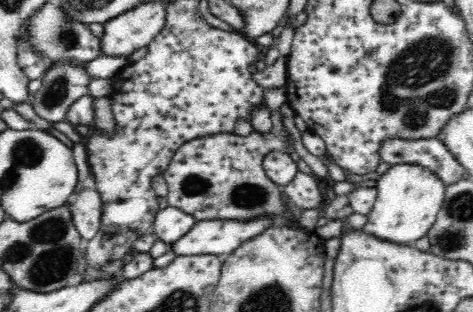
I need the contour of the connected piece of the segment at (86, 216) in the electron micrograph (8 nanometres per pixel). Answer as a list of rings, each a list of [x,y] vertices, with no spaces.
[[[86,189],[75,194],[69,209],[73,224],[81,238],[90,241],[99,231],[102,218],[101,197],[97,189]]]

